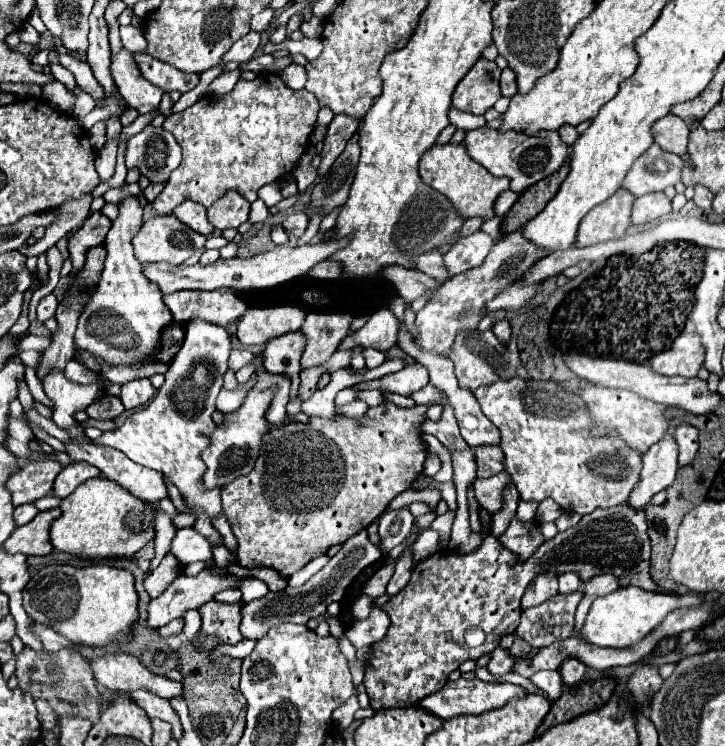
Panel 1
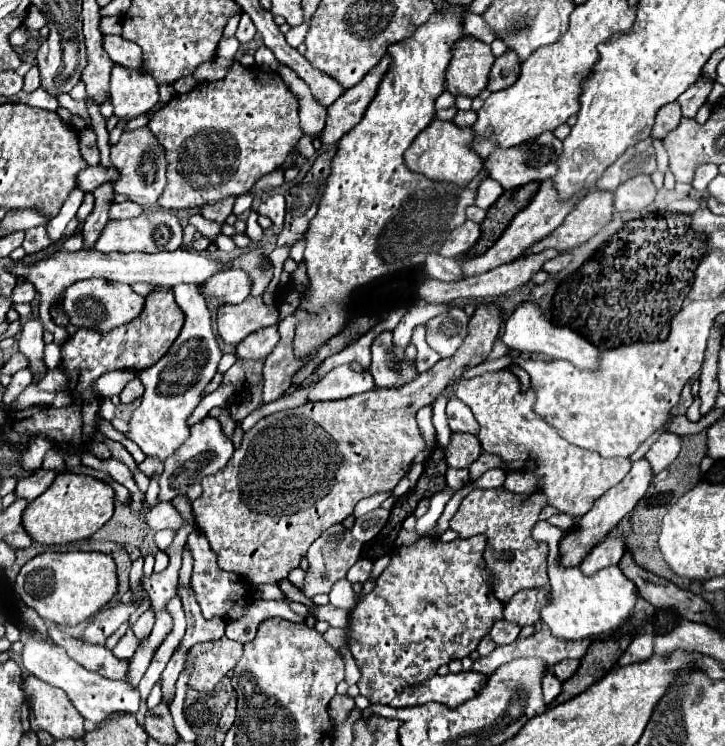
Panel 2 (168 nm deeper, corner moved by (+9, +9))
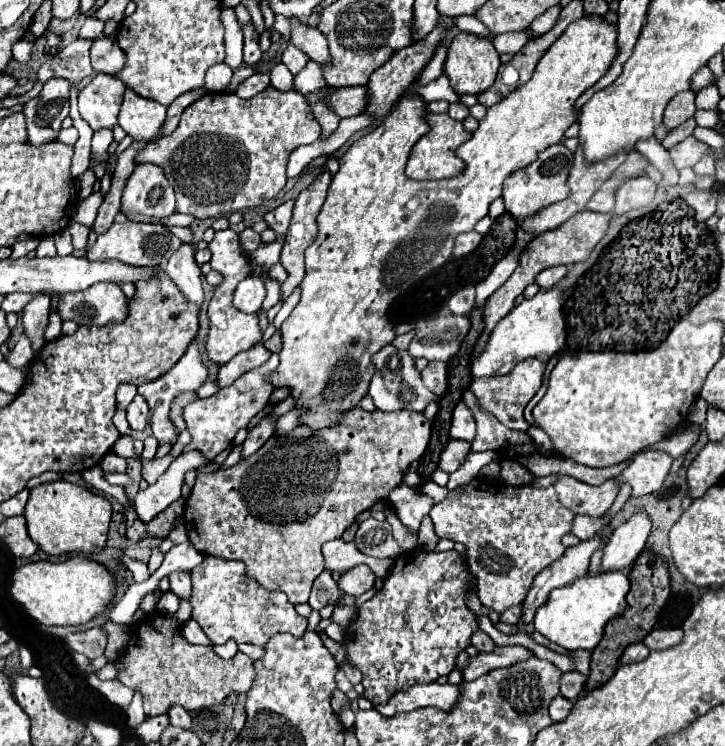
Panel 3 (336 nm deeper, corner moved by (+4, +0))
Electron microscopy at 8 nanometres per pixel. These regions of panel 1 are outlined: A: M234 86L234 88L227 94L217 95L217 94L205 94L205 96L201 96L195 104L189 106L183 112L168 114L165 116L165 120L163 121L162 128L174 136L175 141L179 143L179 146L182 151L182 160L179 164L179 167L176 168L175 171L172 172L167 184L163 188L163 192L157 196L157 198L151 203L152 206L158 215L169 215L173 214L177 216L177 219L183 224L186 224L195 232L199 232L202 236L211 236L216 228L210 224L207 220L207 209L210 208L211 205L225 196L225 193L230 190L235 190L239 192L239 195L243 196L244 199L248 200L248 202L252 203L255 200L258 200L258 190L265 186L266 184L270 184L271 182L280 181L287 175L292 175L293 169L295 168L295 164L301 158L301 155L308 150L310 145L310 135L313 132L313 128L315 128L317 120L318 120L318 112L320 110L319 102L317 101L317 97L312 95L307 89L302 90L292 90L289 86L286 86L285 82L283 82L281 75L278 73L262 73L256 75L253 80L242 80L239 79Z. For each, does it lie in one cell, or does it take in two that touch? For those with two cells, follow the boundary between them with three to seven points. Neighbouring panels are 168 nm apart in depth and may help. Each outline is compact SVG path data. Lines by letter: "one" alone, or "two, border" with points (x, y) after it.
A: two, border (206, 209), (198, 202), (185, 199), (173, 213)

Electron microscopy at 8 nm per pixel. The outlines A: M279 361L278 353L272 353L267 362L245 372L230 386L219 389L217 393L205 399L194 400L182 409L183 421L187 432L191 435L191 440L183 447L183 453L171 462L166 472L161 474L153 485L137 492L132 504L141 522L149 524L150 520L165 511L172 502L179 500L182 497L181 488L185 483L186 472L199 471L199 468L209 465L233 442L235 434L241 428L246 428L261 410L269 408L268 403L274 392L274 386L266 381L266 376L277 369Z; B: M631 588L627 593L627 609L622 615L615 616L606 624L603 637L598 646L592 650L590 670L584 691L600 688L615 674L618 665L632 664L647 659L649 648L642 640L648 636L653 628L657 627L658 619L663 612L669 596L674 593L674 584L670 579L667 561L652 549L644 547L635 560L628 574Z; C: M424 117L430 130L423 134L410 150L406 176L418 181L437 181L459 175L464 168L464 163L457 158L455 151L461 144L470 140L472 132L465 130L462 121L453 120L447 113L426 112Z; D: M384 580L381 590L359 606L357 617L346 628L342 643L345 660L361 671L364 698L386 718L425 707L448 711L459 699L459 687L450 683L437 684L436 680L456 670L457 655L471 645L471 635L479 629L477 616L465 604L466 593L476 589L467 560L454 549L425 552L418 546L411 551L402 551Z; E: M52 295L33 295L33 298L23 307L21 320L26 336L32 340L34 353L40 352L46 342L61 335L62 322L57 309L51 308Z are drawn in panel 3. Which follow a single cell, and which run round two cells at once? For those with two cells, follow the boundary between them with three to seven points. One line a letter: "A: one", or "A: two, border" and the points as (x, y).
A: two, border (183, 453), (196, 449), (210, 461)
B: two, border (641, 641), (631, 642), (618, 657), (618, 664)
C: one
D: two, border (435, 681), (413, 684), (397, 691), (386, 702), (383, 704), (379, 703), (374, 707)
E: two, border (51, 308), (48, 311), (48, 318), (43, 333), (46, 341)

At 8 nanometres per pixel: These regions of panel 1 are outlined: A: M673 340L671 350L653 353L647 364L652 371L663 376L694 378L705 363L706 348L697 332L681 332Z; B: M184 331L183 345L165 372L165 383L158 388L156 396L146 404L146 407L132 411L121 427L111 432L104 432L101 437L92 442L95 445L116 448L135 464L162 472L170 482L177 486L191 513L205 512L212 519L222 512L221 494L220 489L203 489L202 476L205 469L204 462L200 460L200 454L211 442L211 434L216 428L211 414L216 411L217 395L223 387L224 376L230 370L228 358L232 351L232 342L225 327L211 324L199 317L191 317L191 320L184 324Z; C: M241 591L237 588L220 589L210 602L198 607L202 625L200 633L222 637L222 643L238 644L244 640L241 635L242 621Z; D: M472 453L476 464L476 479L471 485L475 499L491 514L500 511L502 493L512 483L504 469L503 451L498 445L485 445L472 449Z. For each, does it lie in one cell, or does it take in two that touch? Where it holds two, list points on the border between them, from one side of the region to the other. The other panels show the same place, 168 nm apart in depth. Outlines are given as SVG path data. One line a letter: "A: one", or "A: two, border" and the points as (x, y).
A: one
B: one
C: two, border (212, 599), (224, 603), (239, 603)
D: two, border (503, 469), (488, 477), (476, 478)

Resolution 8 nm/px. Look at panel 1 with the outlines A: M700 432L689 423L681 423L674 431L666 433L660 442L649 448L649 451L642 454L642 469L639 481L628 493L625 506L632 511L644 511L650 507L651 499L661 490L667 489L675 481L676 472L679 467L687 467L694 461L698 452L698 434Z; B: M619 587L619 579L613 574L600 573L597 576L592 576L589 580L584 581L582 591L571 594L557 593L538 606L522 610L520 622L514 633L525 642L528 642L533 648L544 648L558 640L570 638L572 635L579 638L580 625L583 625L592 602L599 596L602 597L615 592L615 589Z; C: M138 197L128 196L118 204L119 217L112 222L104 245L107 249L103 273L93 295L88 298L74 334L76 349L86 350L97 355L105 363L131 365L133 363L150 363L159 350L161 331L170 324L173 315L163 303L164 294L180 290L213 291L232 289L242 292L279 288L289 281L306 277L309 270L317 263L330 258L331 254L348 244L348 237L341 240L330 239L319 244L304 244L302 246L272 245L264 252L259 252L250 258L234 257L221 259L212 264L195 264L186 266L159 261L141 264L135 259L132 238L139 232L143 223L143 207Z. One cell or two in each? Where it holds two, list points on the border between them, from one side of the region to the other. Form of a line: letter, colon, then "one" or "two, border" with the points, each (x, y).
A: two, border (671, 432), (677, 446), (677, 462), (680, 466)
B: two, border (582, 591), (582, 596), (576, 605), (573, 616), (574, 634)
C: two, border (144, 265), (141, 272), (163, 294)

